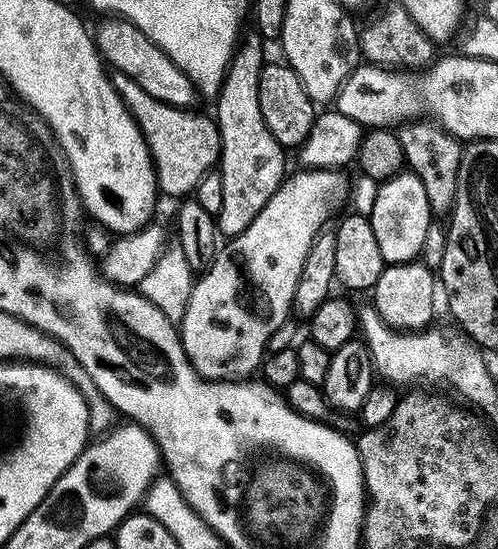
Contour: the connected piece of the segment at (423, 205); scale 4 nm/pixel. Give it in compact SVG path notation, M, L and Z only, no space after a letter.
M401 171L379 186L372 201L370 220L374 227L374 239L378 239L378 251L388 265L401 265L404 261L414 261L426 239L426 231L434 219L430 203L426 199L426 187L410 171Z

